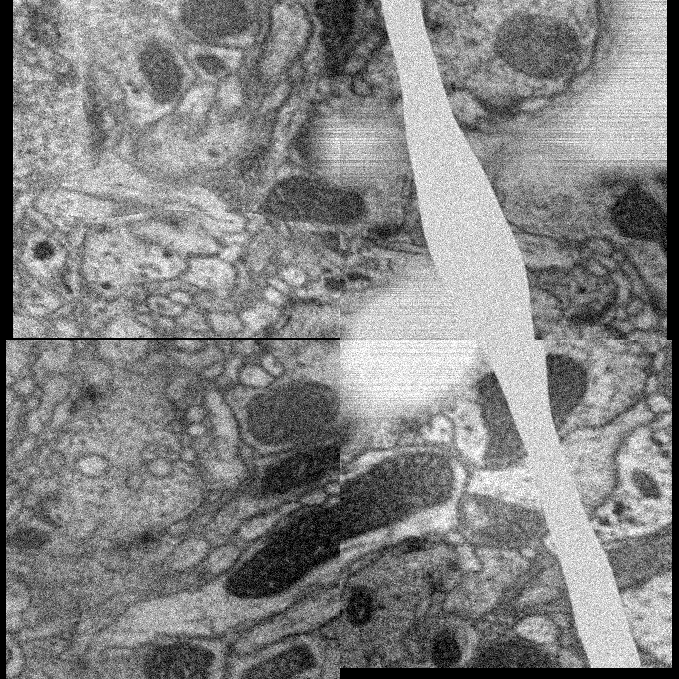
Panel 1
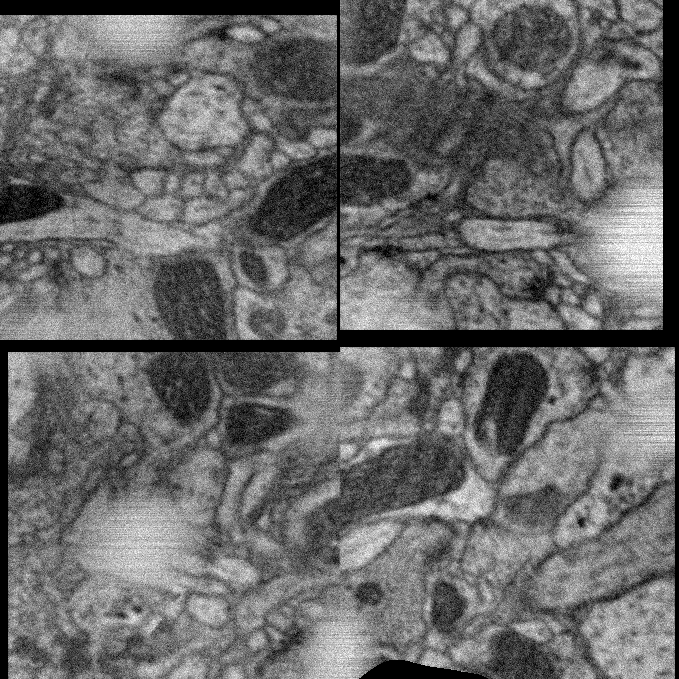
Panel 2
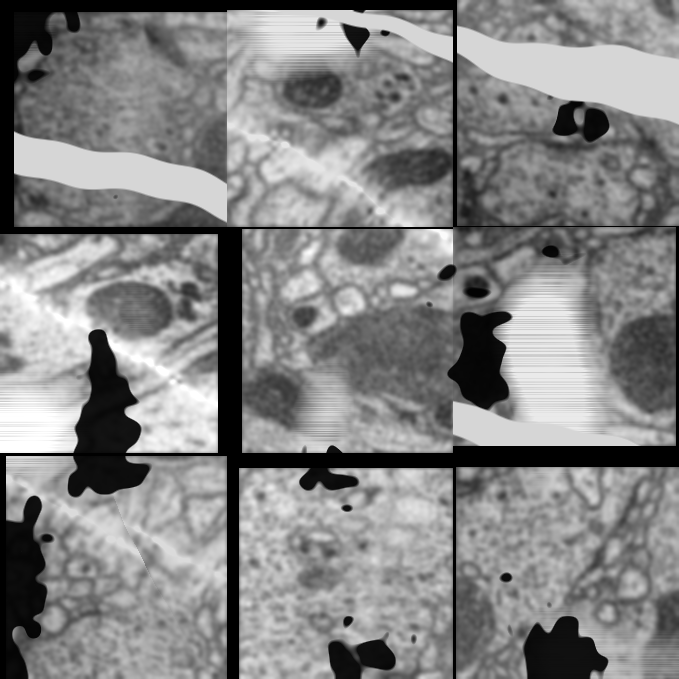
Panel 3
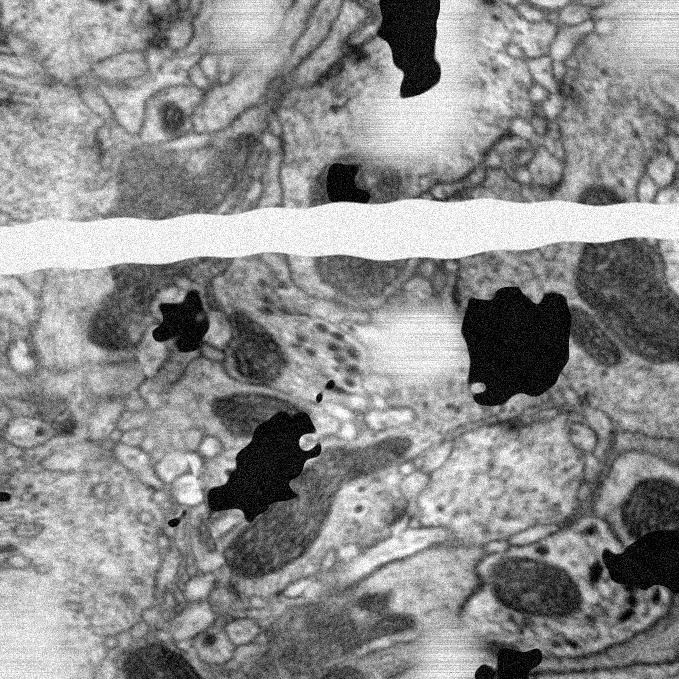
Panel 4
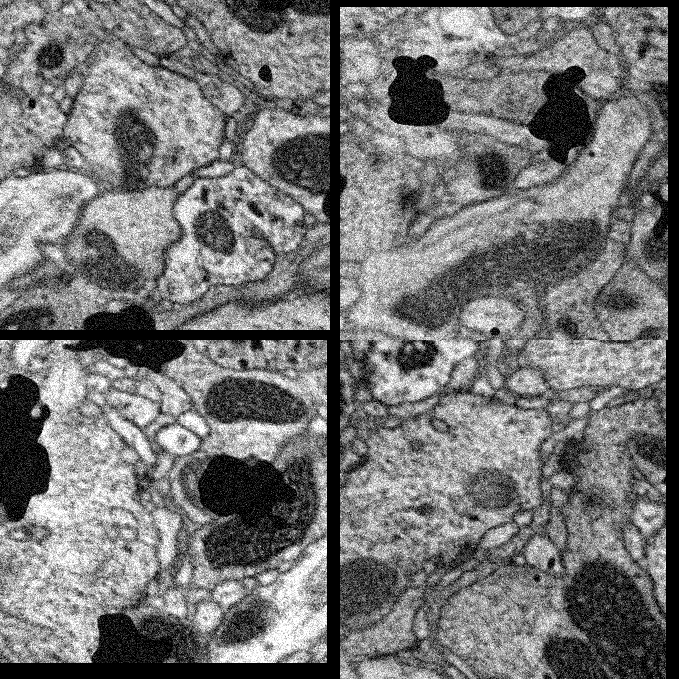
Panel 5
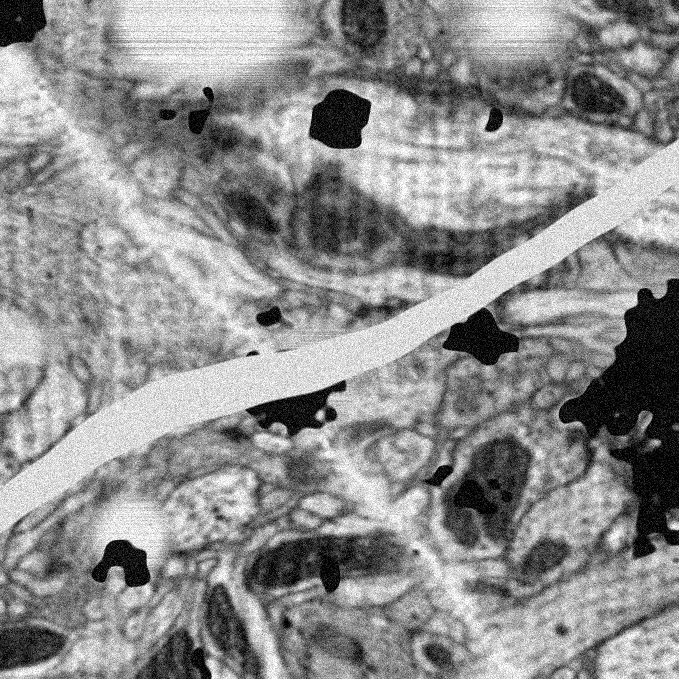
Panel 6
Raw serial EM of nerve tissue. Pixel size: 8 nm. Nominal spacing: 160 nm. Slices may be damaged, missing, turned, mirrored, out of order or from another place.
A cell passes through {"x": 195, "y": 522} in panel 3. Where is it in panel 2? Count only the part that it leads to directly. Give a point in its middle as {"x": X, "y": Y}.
{"x": 212, "y": 611}

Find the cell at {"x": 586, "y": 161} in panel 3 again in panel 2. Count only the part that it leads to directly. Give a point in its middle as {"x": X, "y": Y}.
{"x": 525, "y": 373}

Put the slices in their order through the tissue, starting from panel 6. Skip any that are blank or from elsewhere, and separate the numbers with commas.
6, 2, 1, 5, 4, 3

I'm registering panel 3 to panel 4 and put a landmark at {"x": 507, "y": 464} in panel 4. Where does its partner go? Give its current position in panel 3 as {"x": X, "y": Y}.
{"x": 555, "y": 183}

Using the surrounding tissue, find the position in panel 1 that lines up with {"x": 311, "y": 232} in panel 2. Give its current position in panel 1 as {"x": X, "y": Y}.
{"x": 310, "y": 578}

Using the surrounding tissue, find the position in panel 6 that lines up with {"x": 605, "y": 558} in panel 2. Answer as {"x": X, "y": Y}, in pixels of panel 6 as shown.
{"x": 608, "y": 606}

